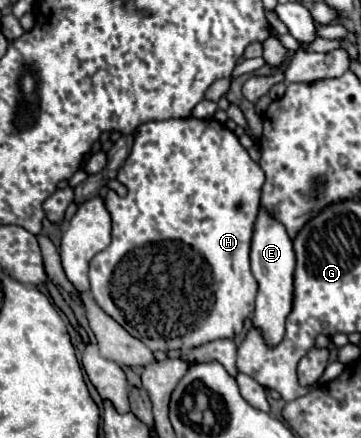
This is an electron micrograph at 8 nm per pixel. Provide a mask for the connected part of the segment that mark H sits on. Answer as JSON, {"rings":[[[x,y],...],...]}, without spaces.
{"rings":[[[185,117],[185,119],[167,119],[167,121],[147,121],[141,123],[133,131],[133,149],[123,163],[123,167],[117,171],[117,181],[127,187],[127,195],[119,197],[115,191],[107,191],[105,195],[105,207],[113,221],[111,231],[111,245],[97,253],[91,259],[89,267],[89,281],[91,281],[91,295],[95,303],[113,317],[121,327],[125,327],[133,337],[143,341],[151,351],[169,351],[169,349],[193,349],[207,341],[215,339],[233,339],[245,325],[245,319],[253,313],[253,303],[257,295],[257,281],[251,273],[249,265],[249,253],[251,253],[251,237],[253,227],[259,215],[259,199],[261,199],[261,187],[265,183],[263,169],[249,157],[247,149],[239,143],[237,135],[229,131],[223,123],[217,119],[197,119],[197,117]]]}

